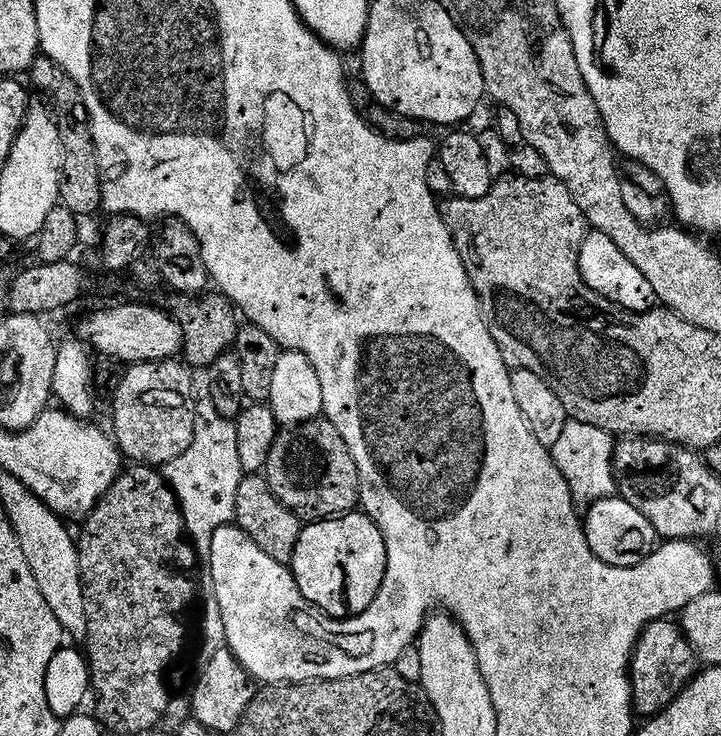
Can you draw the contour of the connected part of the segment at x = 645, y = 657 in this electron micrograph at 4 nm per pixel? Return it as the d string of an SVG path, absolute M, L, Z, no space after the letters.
M675 619L655 620L645 626L632 652L632 707L640 718L659 716L698 675L698 657Z

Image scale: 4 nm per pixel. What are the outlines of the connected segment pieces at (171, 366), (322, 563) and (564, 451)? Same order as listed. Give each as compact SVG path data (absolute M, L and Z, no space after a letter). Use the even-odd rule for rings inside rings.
M175 359L160 360L158 363L138 363L133 364L125 369L126 374L123 376L115 394L112 404L112 436L117 443L117 448L121 451L123 457L130 458L133 463L146 464L149 467L162 468L165 464L169 464L179 455L184 454L190 448L190 443L194 440L194 426L197 424L196 401L194 394L194 384L192 382L193 373L181 362Z
M353 510L347 516L333 516L330 520L318 520L309 523L301 530L301 537L296 540L296 549L290 565L292 576L298 582L298 590L311 604L333 620L346 620L350 616L362 614L374 602L386 574L388 555L384 535L378 526L363 511Z
M569 419L561 438L551 447L552 460L566 478L577 515L587 515L599 499L607 499L615 491L615 472L612 466L615 445L616 440L611 433Z

